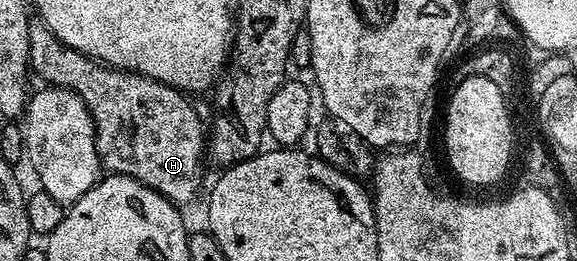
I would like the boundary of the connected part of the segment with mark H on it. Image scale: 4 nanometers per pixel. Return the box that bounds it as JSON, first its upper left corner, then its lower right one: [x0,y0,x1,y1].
[29,21,207,205]

